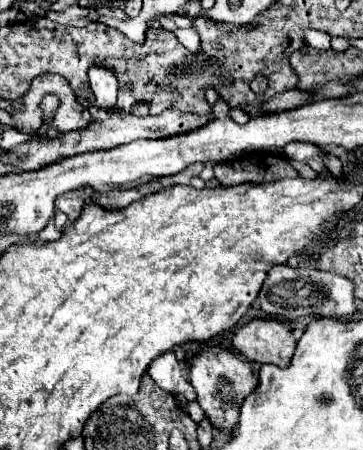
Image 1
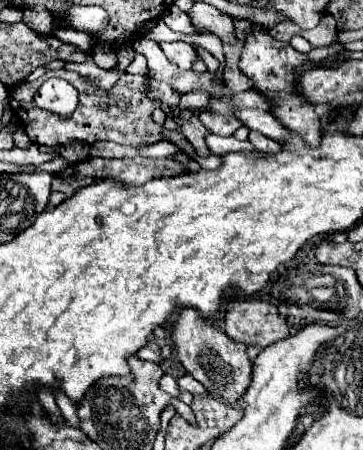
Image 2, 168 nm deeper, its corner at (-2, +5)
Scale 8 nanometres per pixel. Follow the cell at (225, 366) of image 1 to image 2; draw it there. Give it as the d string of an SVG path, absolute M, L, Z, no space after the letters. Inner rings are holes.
M182 310L174 322L172 340L182 366L194 376L212 396L226 404L236 404L252 382L252 362L246 356L246 346L230 342L226 334L202 318L198 310Z

